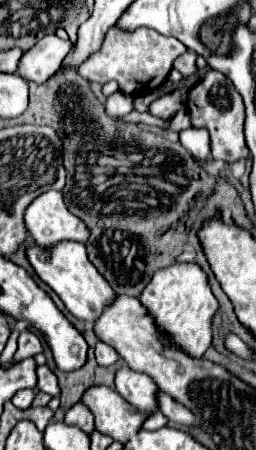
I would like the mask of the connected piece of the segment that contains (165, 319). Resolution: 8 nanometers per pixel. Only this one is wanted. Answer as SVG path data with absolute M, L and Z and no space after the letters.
M170 263L158 269L148 285L144 287L140 301L148 313L156 319L160 329L168 333L168 341L192 353L192 357L202 357L212 341L212 317L218 311L218 301L210 291L208 275L196 263Z

